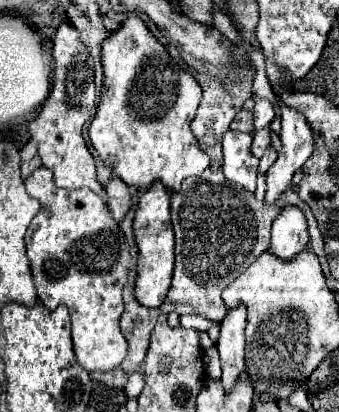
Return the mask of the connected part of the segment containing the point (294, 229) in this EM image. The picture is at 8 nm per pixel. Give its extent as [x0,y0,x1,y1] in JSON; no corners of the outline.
[271,206,309,260]

